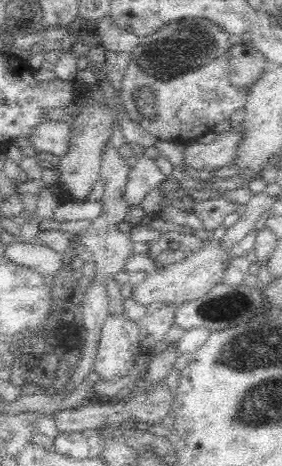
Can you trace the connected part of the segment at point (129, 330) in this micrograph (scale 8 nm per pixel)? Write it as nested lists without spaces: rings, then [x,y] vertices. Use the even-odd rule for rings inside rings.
[[[110,315],[100,327],[94,355],[94,370],[104,381],[126,374],[141,351],[137,322]]]

